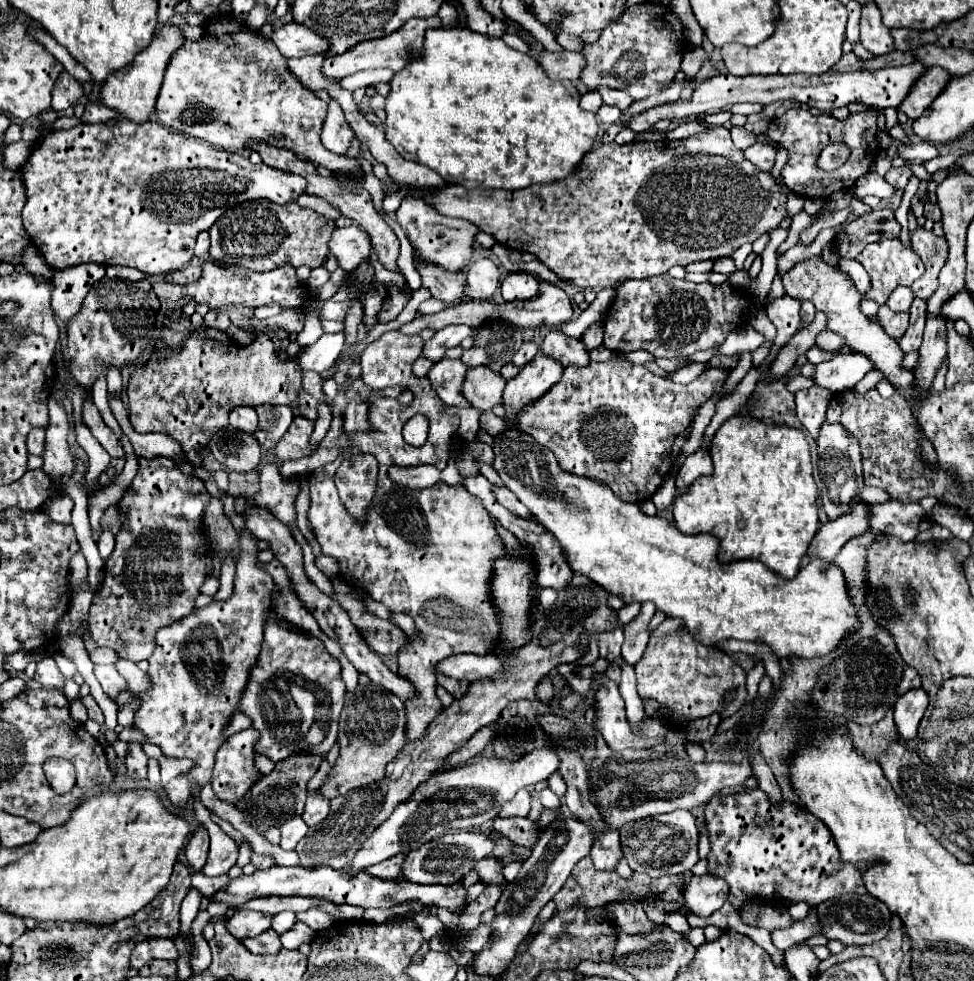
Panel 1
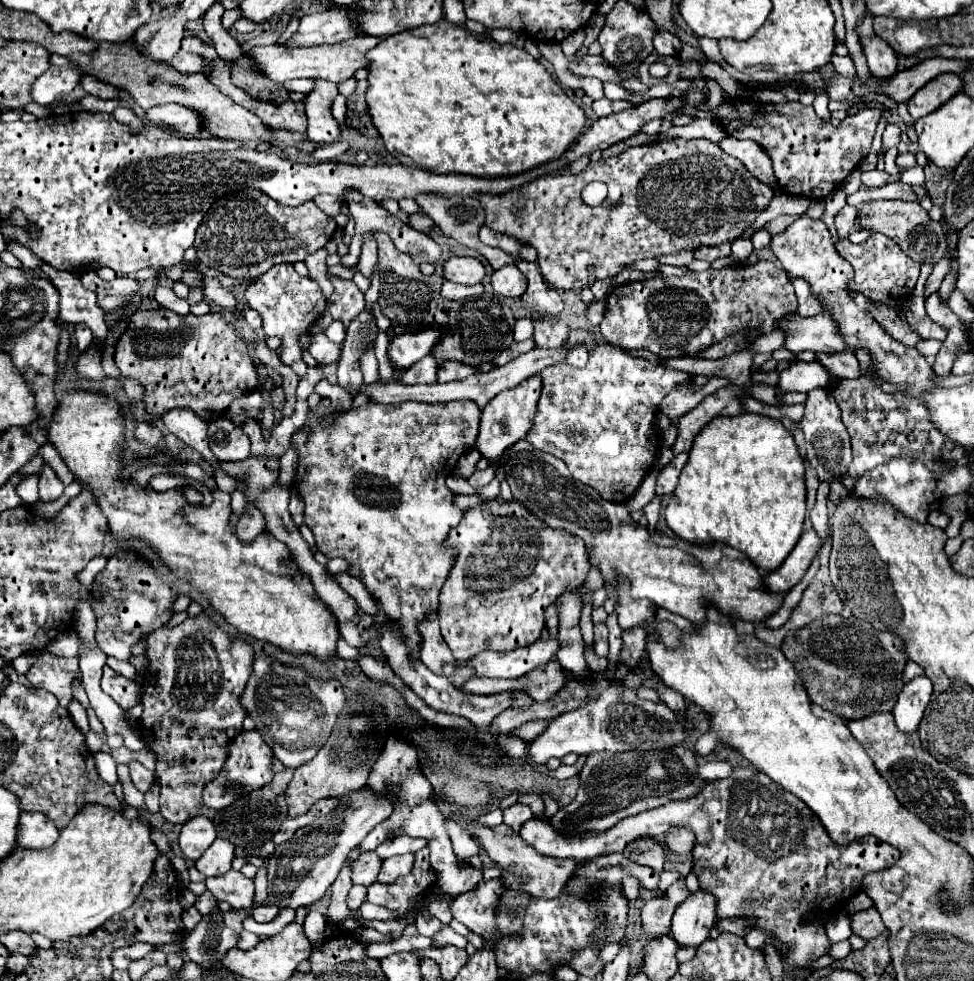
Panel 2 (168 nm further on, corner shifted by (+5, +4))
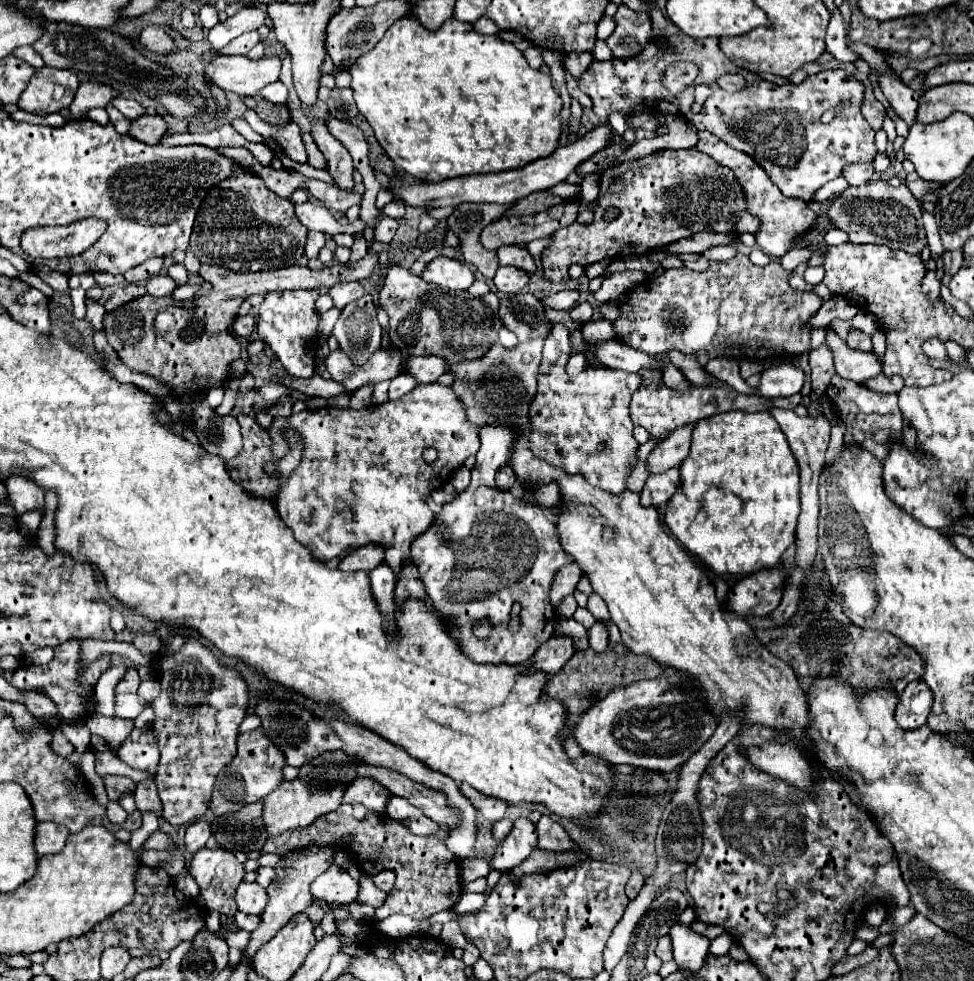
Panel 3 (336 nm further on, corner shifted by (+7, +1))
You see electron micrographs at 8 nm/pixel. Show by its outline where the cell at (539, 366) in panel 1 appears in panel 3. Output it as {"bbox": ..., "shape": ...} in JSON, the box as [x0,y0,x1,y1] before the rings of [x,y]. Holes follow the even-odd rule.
{"bbox":[411,424,571,664],"shape":[[[505,424],[483,426],[479,430],[481,448],[477,452],[477,462],[471,470],[471,484],[465,492],[459,492],[451,502],[447,502],[441,512],[431,522],[431,528],[411,542],[411,562],[417,566],[421,582],[425,586],[427,598],[433,602],[439,614],[443,614],[453,630],[457,630],[459,644],[463,652],[475,662],[507,662],[521,664],[527,662],[535,650],[547,642],[555,632],[555,610],[549,600],[549,590],[555,572],[571,564],[571,558],[559,546],[559,536],[555,524],[545,516],[537,504],[527,504],[525,500],[515,500],[511,492],[501,492],[495,486],[495,472],[501,464],[507,464],[511,456],[511,446],[515,446],[515,430]],[[521,604],[519,630],[509,630],[511,606]],[[487,620],[491,634],[487,638],[477,638],[473,634],[475,624]]]}

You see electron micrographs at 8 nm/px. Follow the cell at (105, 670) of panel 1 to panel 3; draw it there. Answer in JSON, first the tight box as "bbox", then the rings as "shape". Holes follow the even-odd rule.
{"bbox":[117,668,141,692],"shape":[[[131,668],[131,670],[127,670],[127,672],[125,672],[125,678],[119,682],[117,692],[137,692],[139,682],[141,682],[141,680],[139,680],[137,670],[135,670],[135,668]]]}

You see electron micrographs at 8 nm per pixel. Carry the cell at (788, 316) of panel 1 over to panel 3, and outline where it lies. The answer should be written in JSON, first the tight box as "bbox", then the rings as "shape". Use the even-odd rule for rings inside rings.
{"bbox":[827,330,881,384],"shape":[[[827,330],[827,344],[833,350],[835,368],[841,378],[863,384],[881,372],[881,362],[875,358],[873,352],[851,350],[833,330]]]}

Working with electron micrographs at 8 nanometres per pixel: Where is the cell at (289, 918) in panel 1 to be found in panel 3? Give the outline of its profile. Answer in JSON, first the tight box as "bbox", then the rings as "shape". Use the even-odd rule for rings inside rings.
{"bbox":[235,912,259,932],"shape":[[[237,912],[235,914],[235,924],[241,928],[241,930],[247,930],[247,932],[253,932],[259,924],[259,916],[251,916],[251,914],[243,914],[243,912]]]}

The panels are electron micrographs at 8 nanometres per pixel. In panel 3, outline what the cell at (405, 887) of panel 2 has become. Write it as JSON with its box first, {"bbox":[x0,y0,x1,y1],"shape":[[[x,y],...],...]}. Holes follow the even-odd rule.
{"bbox":[259,804,463,920],"shape":[[[341,804],[335,812],[321,816],[319,820],[315,820],[315,824],[307,828],[289,830],[279,834],[277,838],[267,838],[259,854],[295,852],[305,850],[313,844],[341,846],[345,852],[349,852],[359,861],[358,864],[365,874],[375,875],[385,868],[395,873],[395,886],[389,892],[387,902],[381,908],[377,908],[377,920],[385,920],[391,914],[405,914],[415,920],[423,920],[437,912],[451,910],[459,902],[459,896],[463,892],[463,882],[459,876],[461,862],[445,846],[449,832],[451,830],[445,824],[441,824],[435,836],[415,836],[413,832],[407,832],[403,824],[389,816],[387,820],[379,820],[375,812],[363,808],[361,804]]]}

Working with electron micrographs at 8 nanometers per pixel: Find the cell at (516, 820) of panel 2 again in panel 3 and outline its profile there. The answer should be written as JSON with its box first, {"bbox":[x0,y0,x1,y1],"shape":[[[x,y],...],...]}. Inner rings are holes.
{"bbox":[491,818,537,872],"shape":[[[517,818],[511,834],[497,846],[497,852],[491,860],[493,870],[509,872],[519,866],[533,850],[537,848],[537,830],[527,818]]]}

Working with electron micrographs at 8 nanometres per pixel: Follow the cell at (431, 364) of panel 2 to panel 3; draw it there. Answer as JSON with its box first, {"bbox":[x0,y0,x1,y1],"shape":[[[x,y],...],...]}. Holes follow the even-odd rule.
{"bbox":[389,374,417,400],"shape":[[[399,374],[395,380],[391,380],[391,386],[389,386],[389,400],[399,400],[399,398],[405,396],[407,392],[411,392],[415,386],[417,386],[417,382],[415,382],[413,376]]]}

